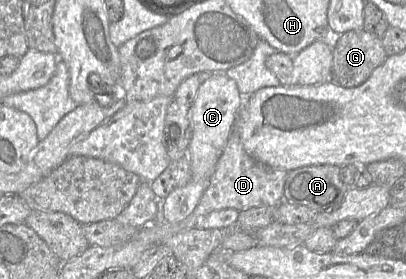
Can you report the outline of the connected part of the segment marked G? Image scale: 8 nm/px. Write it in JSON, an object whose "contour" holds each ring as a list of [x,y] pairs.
{"contour":[[[351,30],[335,38],[331,81],[352,88],[364,83],[387,54],[382,41],[369,31]]]}

